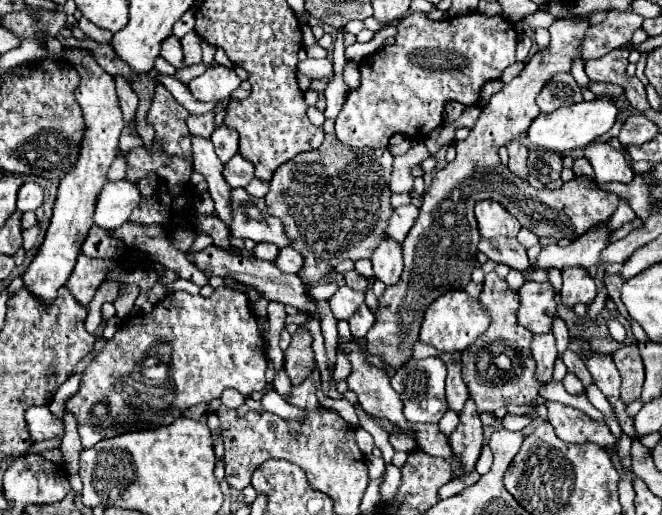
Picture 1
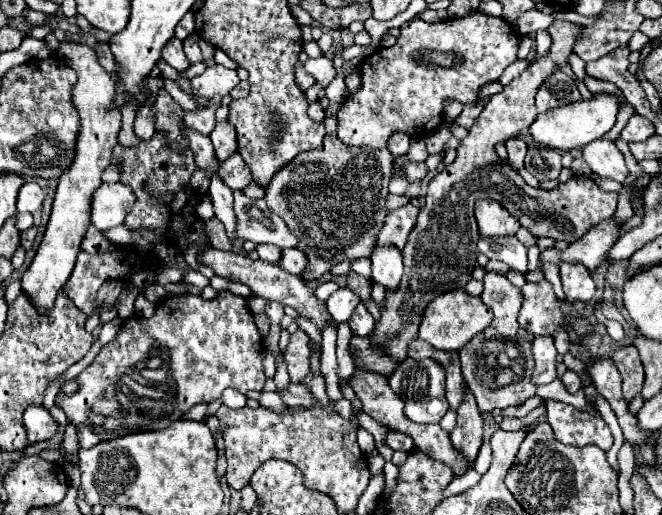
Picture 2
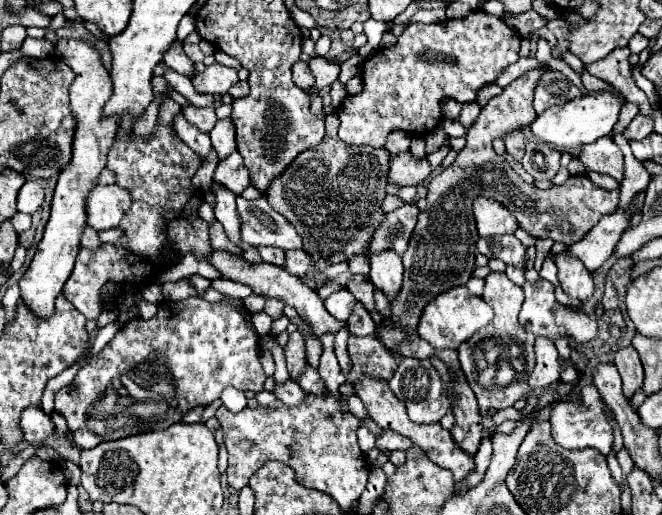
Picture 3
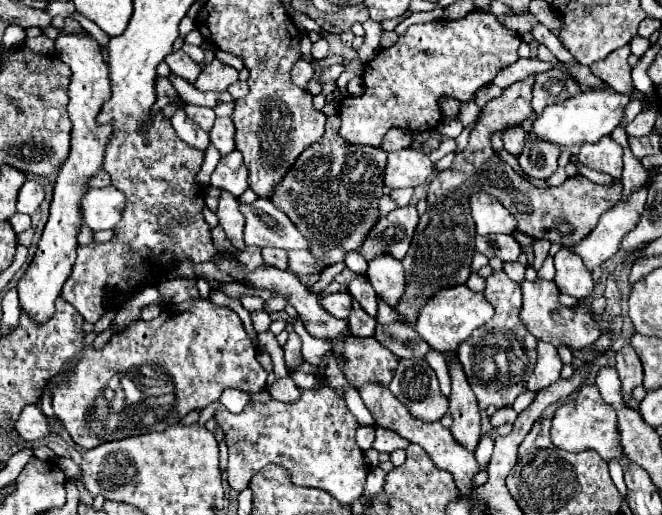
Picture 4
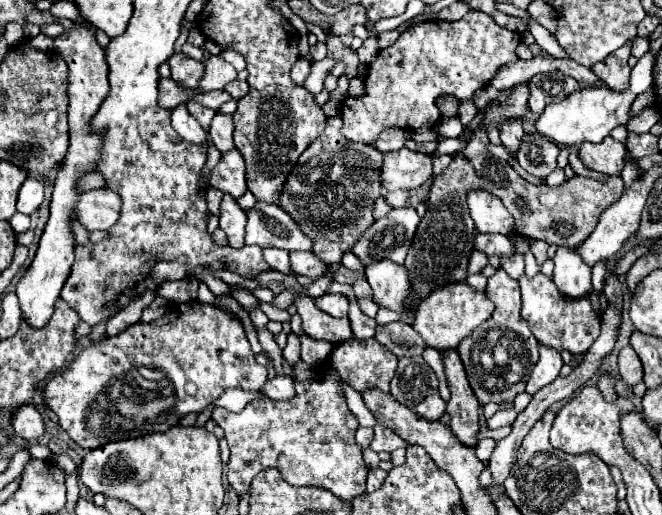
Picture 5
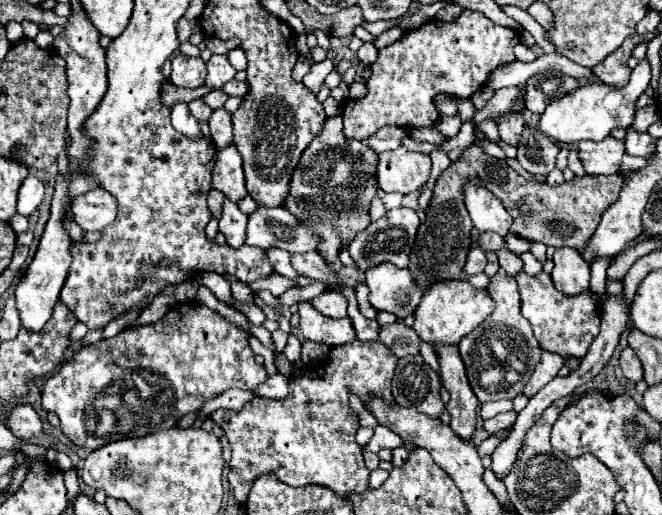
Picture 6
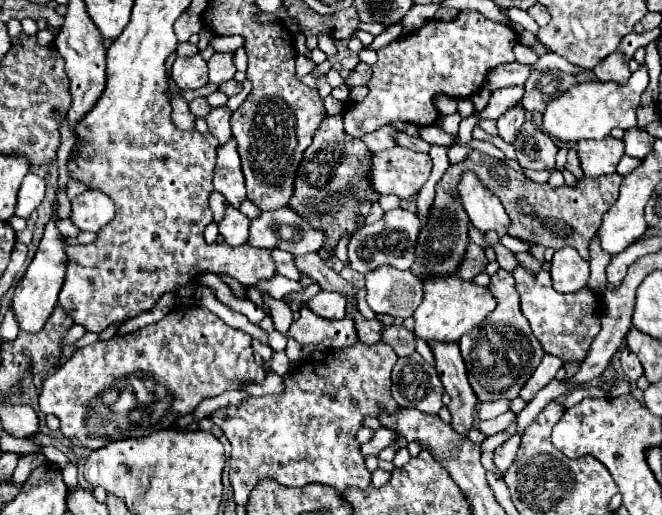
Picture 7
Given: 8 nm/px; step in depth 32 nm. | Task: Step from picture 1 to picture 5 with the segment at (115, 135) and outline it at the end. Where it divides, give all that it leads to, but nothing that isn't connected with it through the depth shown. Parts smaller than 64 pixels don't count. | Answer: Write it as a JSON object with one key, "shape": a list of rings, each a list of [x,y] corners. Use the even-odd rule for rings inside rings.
{"shape":[[[78,24],[72,32],[64,32],[62,36],[54,38],[54,50],[68,64],[68,70],[70,70],[68,72],[70,148],[64,158],[64,164],[58,170],[58,178],[54,182],[50,218],[38,242],[36,256],[16,286],[16,296],[20,302],[22,318],[34,328],[42,328],[52,318],[54,302],[60,296],[60,288],[64,286],[64,280],[68,278],[68,272],[74,260],[76,240],[74,240],[72,224],[78,222],[74,206],[76,206],[76,200],[80,198],[76,184],[82,176],[94,172],[96,164],[100,162],[100,144],[104,140],[104,134],[92,132],[92,116],[100,110],[100,104],[108,96],[108,66],[104,62],[104,50],[100,48],[100,44],[96,42],[94,34],[88,28]]]}

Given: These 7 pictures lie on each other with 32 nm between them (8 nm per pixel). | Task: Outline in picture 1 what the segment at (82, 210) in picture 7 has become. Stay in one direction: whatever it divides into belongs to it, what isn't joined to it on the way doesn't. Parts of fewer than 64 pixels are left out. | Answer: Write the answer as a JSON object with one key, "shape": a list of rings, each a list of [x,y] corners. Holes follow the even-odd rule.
{"shape":[[[128,180],[108,182],[98,196],[94,222],[102,228],[120,228],[124,222],[128,222],[132,208],[136,208],[140,200],[142,194],[138,184],[132,184]]]}

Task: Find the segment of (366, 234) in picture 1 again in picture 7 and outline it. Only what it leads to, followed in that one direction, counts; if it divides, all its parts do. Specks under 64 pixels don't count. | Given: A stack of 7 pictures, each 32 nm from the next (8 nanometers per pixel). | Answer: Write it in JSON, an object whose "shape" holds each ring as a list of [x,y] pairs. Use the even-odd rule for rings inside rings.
{"shape":[[[342,114],[326,116],[316,130],[312,144],[306,148],[296,172],[294,192],[288,208],[292,208],[298,216],[304,216],[306,220],[312,220],[316,228],[324,228],[324,232],[328,232],[328,244],[324,244],[324,250],[330,256],[334,256],[334,250],[342,236],[350,238],[360,228],[360,204],[370,200],[370,196],[374,194],[372,188],[368,188],[368,180],[360,176],[360,172],[368,168],[368,152],[370,150],[362,140],[346,136],[342,128]]]}

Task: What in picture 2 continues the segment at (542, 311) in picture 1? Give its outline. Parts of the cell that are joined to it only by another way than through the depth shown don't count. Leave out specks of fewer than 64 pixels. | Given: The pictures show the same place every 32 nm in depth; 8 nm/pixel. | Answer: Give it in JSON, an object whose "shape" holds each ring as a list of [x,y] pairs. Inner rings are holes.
{"shape":[[[548,280],[542,282],[526,282],[522,286],[522,308],[518,314],[518,324],[534,334],[554,334],[558,324],[564,324],[566,318],[562,316],[560,304],[554,296],[552,284]]]}

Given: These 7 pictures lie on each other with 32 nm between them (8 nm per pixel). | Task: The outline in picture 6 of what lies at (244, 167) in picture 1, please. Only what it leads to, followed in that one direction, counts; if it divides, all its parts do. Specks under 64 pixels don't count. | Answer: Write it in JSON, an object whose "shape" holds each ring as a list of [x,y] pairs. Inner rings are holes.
{"shape":[[[228,146],[218,152],[218,160],[212,170],[212,188],[220,190],[232,202],[238,202],[246,196],[244,168],[236,146]]]}

